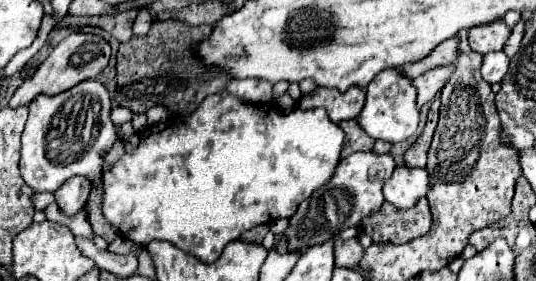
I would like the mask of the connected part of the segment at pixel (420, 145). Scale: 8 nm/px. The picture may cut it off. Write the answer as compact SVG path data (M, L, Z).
M433 100L423 134L421 134L421 136L417 138L417 142L405 152L405 164L407 164L407 166L425 168L425 164L427 164L427 152L429 152L429 146L431 146L431 140L433 140L433 132L435 132L435 128L437 128L437 116L439 116L439 100Z

